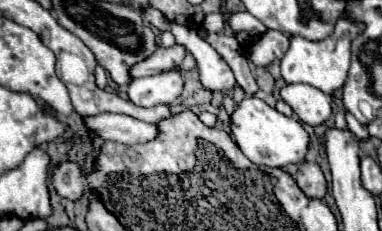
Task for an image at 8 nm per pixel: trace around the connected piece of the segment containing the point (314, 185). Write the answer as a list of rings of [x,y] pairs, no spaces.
[[[302,163],[294,179],[306,197],[322,199],[326,195],[326,179],[316,163]]]

